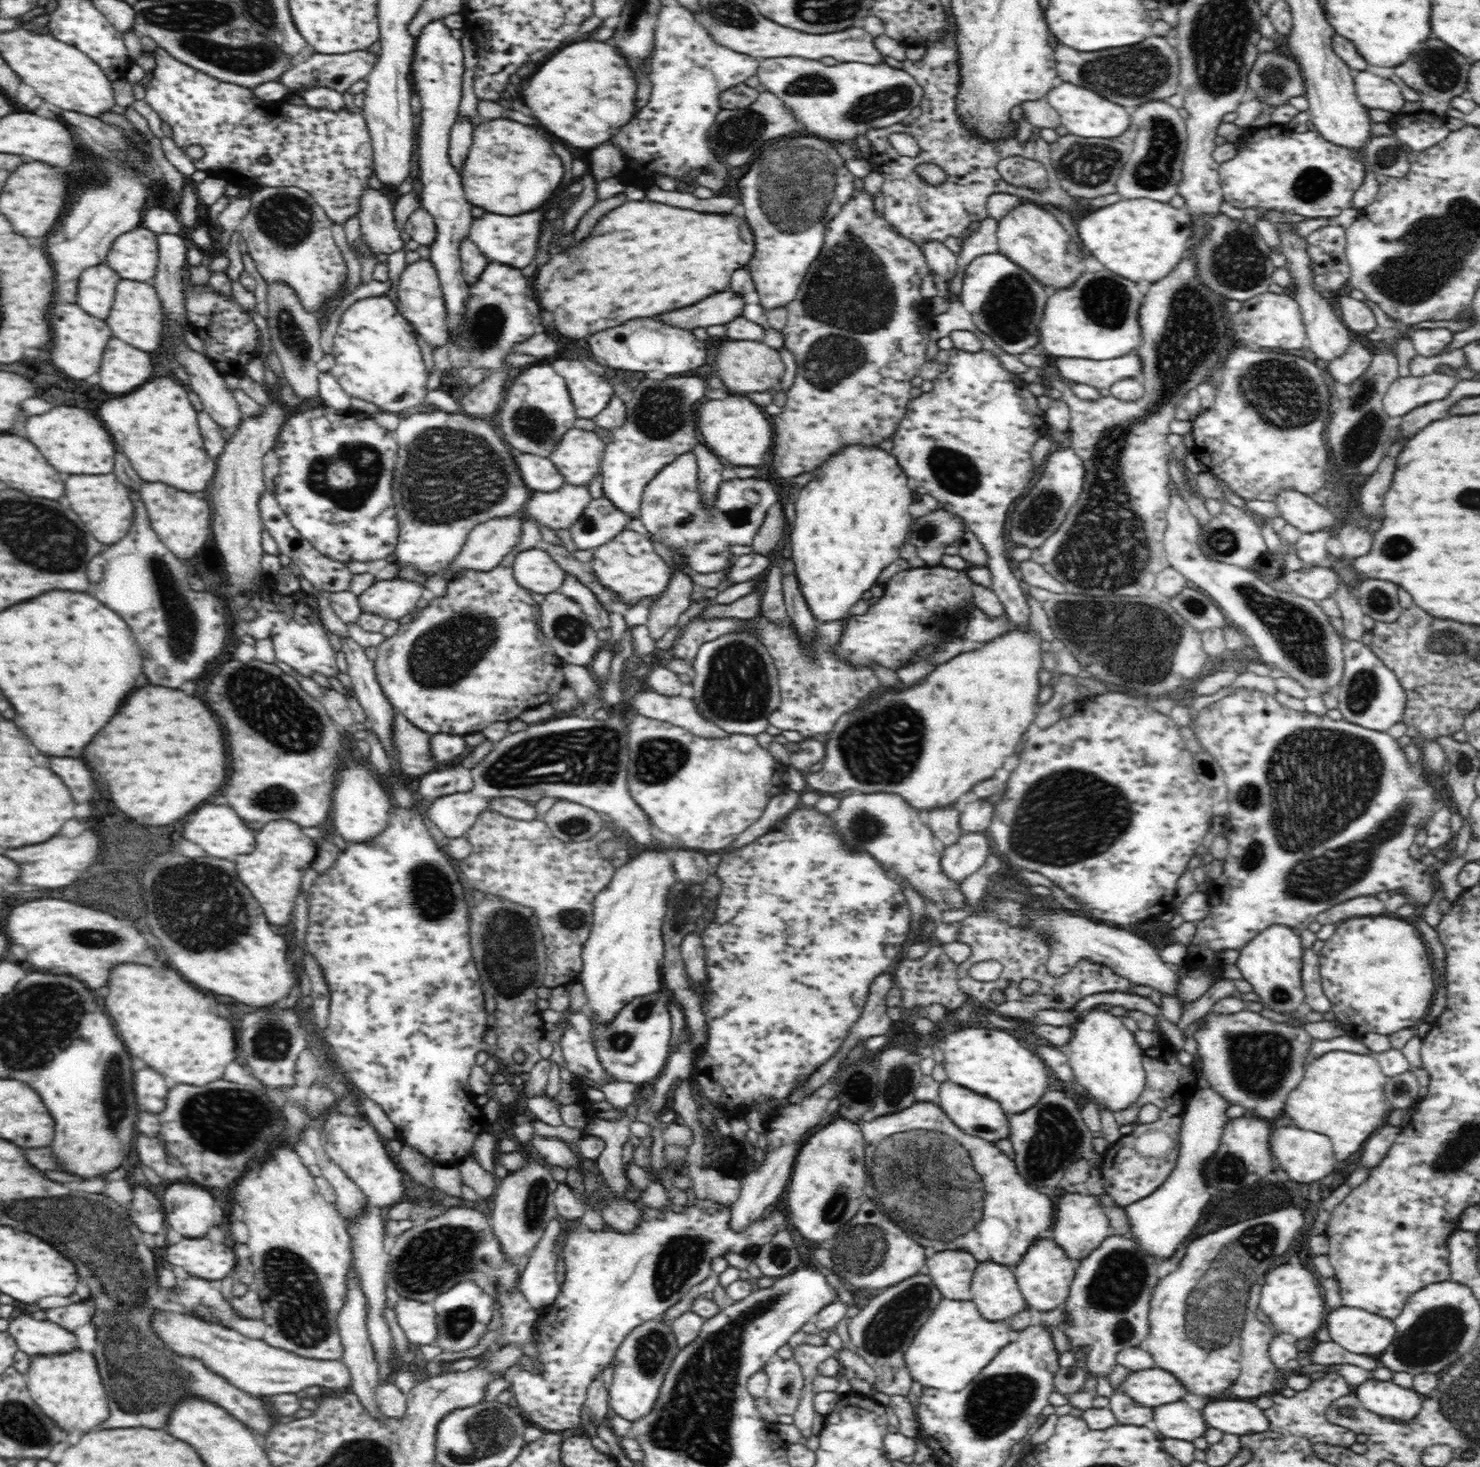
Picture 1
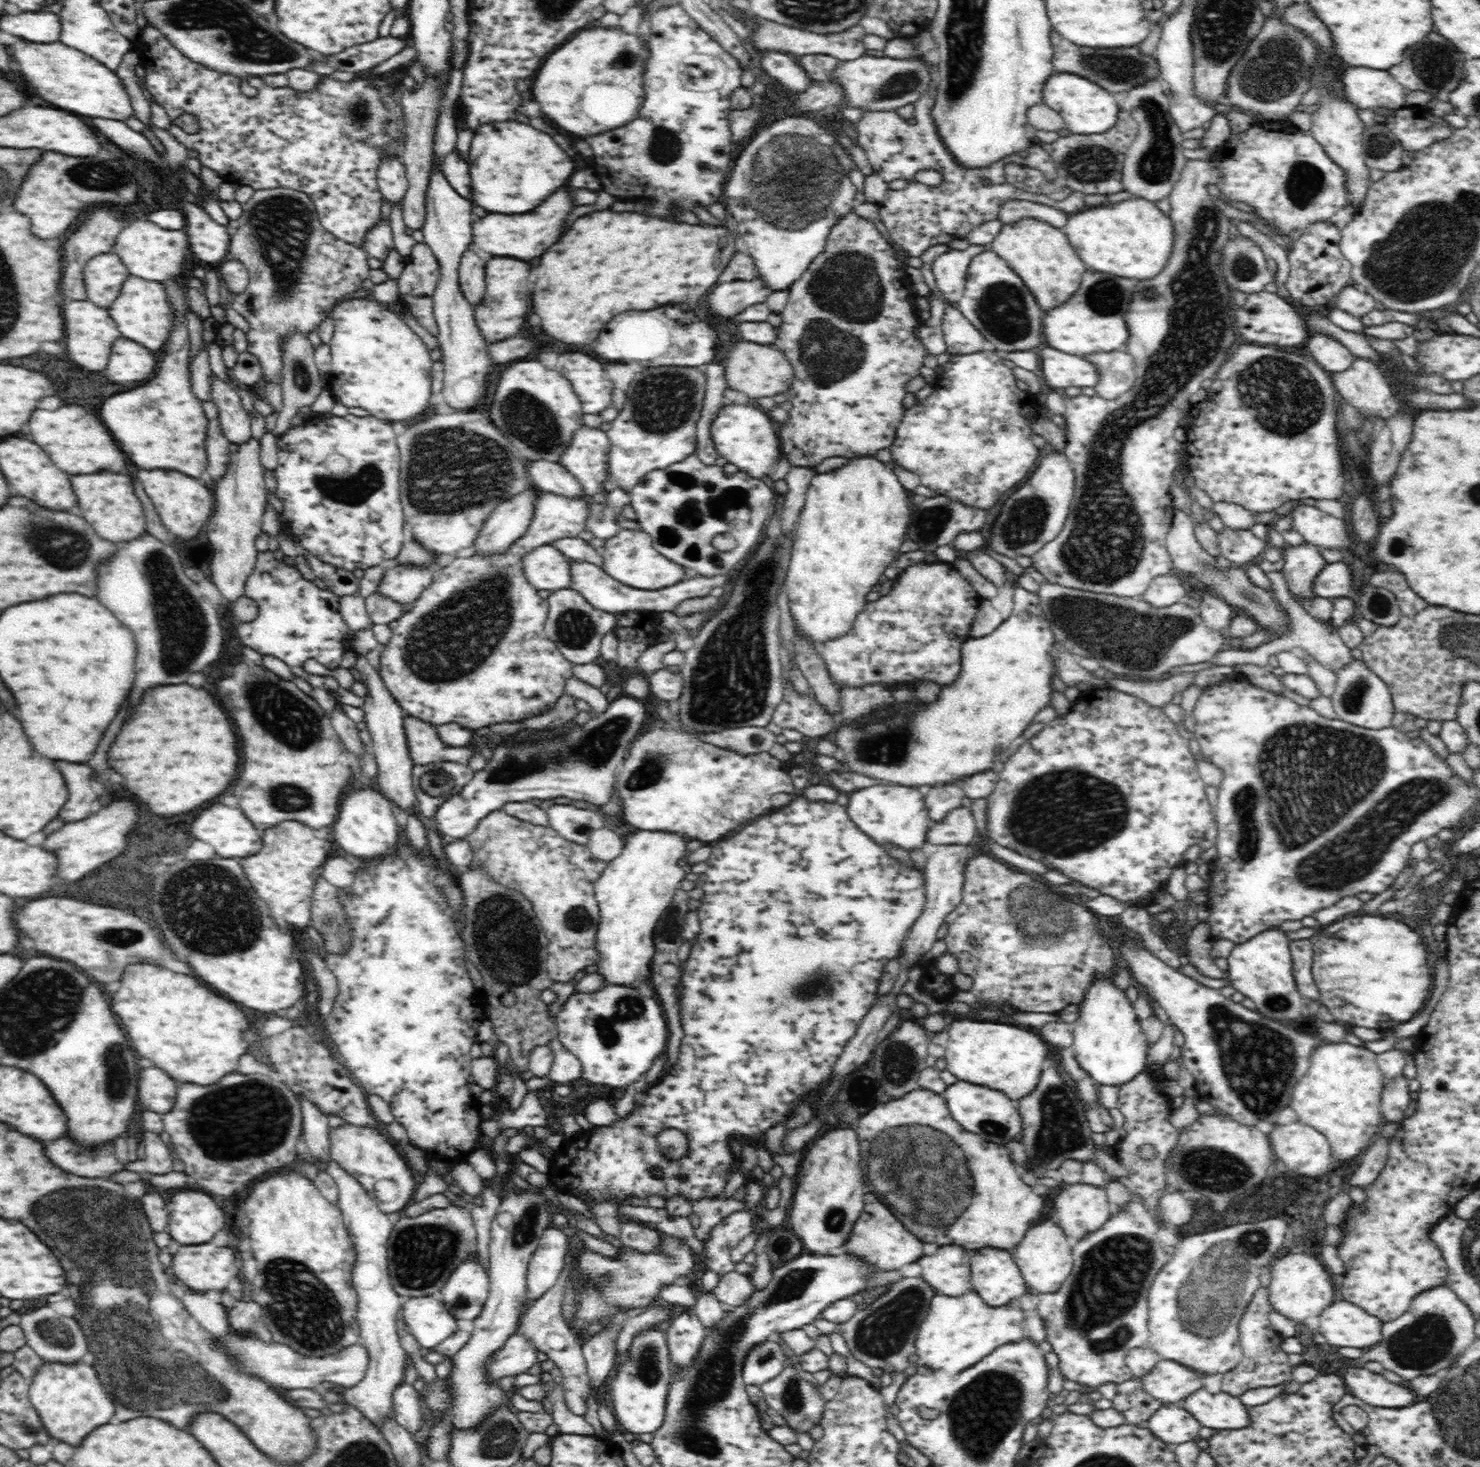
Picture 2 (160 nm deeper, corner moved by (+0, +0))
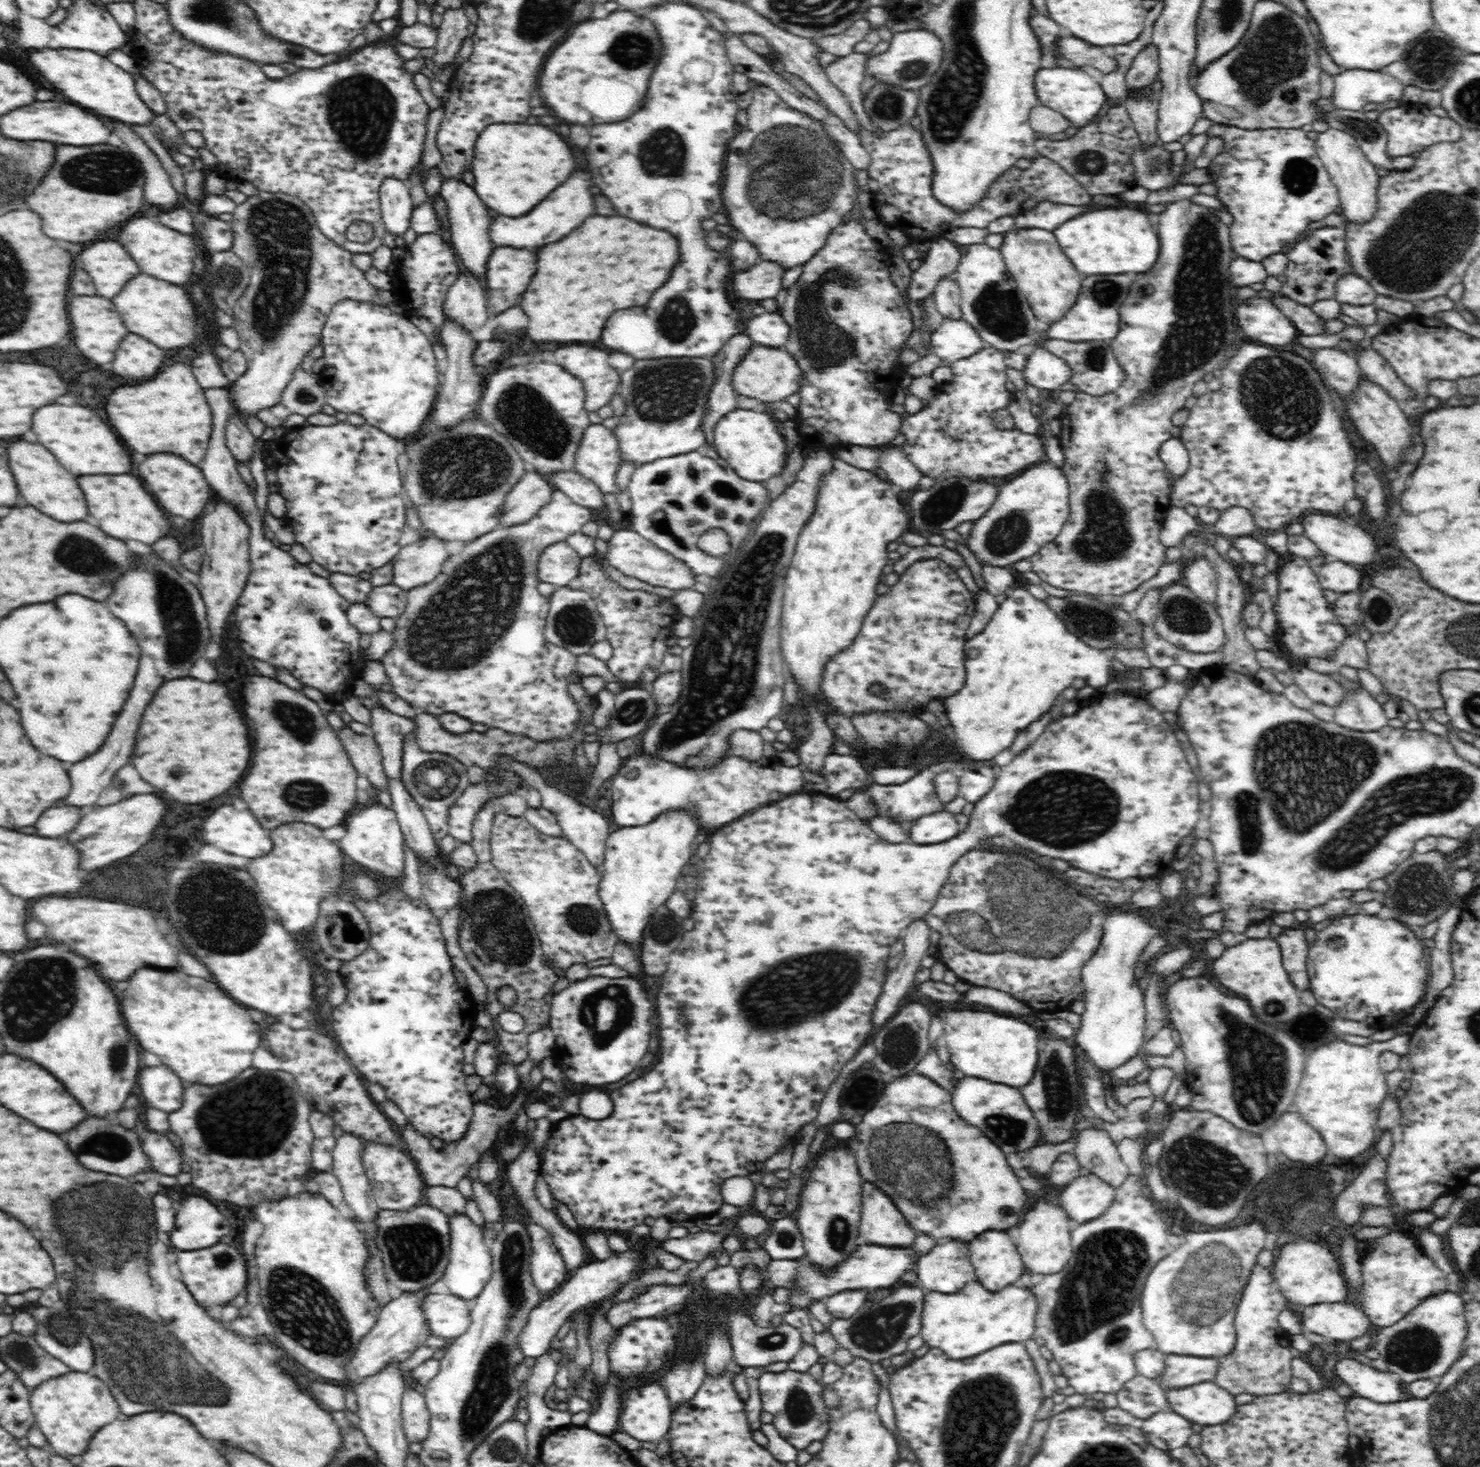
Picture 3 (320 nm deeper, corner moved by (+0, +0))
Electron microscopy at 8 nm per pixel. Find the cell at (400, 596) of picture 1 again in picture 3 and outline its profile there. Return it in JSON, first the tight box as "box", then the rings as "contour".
{"box":[391,534,449,593],"contour":[[[423,534],[419,541],[401,547],[400,552],[398,552],[392,561],[391,584],[407,593],[412,588],[420,588],[420,586],[432,582],[440,574],[444,561],[449,558],[445,544],[446,542],[436,539],[436,537]]]}

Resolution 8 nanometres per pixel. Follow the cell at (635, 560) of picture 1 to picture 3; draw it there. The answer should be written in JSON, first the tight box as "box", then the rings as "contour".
{"box":[604,529,694,591],"contour":[[[621,529],[615,531],[612,538],[606,543],[604,558],[622,574],[652,586],[670,588],[670,590],[675,591],[693,588],[694,576],[692,576],[692,570],[687,564],[678,560],[673,554],[656,548],[654,544],[646,541],[634,530]]]}

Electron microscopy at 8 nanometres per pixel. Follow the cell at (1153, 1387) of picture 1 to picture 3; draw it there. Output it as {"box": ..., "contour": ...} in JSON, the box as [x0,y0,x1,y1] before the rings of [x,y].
{"box":[1156,1355,1219,1391],"contour":[[[1166,1355],[1162,1366],[1161,1376],[1156,1381],[1163,1389],[1176,1391],[1213,1381],[1219,1360]]]}

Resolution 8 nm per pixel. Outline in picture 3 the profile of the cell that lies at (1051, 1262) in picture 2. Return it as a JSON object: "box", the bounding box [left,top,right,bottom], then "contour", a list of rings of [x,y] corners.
{"box":[1007,1198,1072,1276],"contour":[[[1050,1198],[1050,1202],[1035,1202],[1032,1210],[1024,1216],[1023,1222],[1018,1227],[1008,1230],[1007,1234],[1022,1258],[1021,1262],[1025,1265],[1025,1270],[1031,1274],[1048,1276],[1062,1271],[1071,1260],[1072,1228],[1072,1221]]]}

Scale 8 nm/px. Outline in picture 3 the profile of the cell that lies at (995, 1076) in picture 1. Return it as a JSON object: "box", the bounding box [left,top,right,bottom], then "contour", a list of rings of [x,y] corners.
{"box":[943,1010,1038,1088],"contour":[[[950,1010],[943,1018],[944,1045],[950,1052],[950,1063],[965,1077],[970,1076],[1022,1088],[1030,1084],[1038,1066],[1038,1032],[1014,1018],[996,1016],[987,1011]]]}

